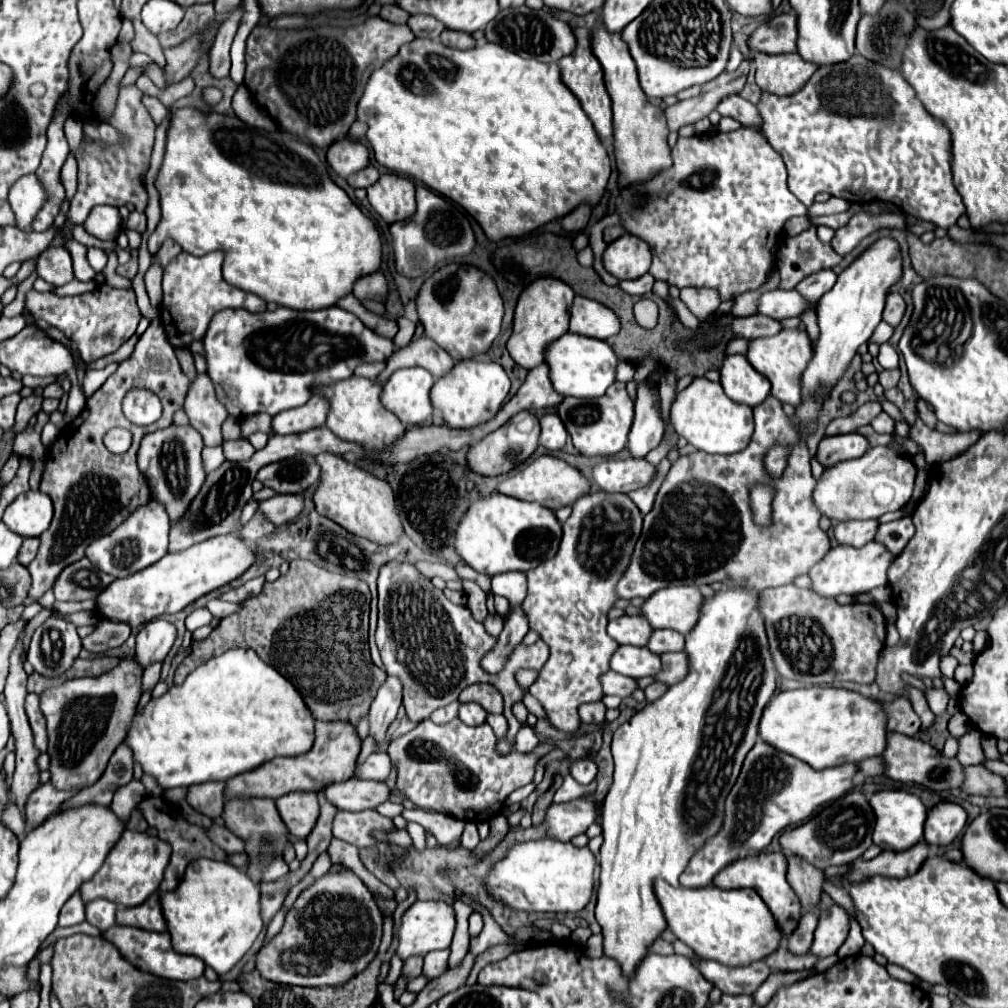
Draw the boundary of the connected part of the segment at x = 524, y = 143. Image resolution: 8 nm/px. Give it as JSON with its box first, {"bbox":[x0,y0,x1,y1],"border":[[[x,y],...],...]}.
{"bbox":[357,39,611,241],"border":[[[413,39],[411,43],[401,45],[399,53],[395,57],[391,57],[389,61],[385,61],[379,69],[375,69],[365,85],[363,97],[359,99],[357,105],[357,119],[367,123],[367,139],[373,147],[373,155],[375,159],[387,167],[393,173],[403,173],[409,175],[413,179],[423,181],[427,187],[431,187],[433,191],[439,191],[441,195],[453,199],[455,203],[459,203],[461,207],[465,207],[465,211],[469,215],[475,217],[475,221],[483,227],[485,235],[493,241],[499,241],[503,237],[519,237],[523,233],[529,233],[545,223],[549,223],[551,219],[563,217],[567,211],[575,209],[581,203],[599,203],[609,173],[611,173],[611,161],[607,157],[605,147],[601,145],[589,117],[583,113],[583,109],[579,107],[579,101],[575,99],[575,95],[571,95],[567,91],[567,87],[561,81],[559,75],[559,65],[557,63],[539,63],[539,61],[527,61],[519,55],[515,55],[513,51],[497,45],[497,43],[479,43],[473,49],[451,49],[445,47],[441,41],[433,41],[433,39]]]}

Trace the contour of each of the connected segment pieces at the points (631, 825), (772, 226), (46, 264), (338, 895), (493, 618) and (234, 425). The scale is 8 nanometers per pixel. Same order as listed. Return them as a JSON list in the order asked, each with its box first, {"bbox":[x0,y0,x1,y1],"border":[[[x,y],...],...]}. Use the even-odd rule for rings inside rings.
[{"bbox":[595,587,777,971],"border":[[[733,587],[729,591],[719,591],[713,597],[705,599],[701,605],[701,615],[697,625],[685,635],[685,653],[689,659],[689,673],[683,681],[671,685],[667,689],[667,693],[663,697],[659,697],[657,701],[649,703],[645,709],[641,709],[639,713],[635,713],[627,723],[623,723],[615,735],[613,735],[613,759],[615,759],[615,781],[601,805],[601,827],[603,827],[603,845],[601,845],[601,855],[599,855],[599,865],[601,865],[601,879],[599,879],[599,889],[597,889],[597,907],[595,907],[595,917],[599,921],[599,925],[603,927],[603,949],[605,955],[611,955],[615,961],[619,961],[619,965],[623,967],[623,971],[635,971],[635,963],[647,953],[647,943],[653,943],[661,931],[667,927],[665,919],[663,919],[663,911],[659,911],[659,903],[655,903],[655,893],[651,891],[651,883],[657,877],[667,879],[667,883],[671,885],[679,885],[679,875],[685,871],[691,855],[709,839],[709,835],[715,835],[715,831],[719,831],[719,823],[723,823],[723,803],[727,793],[731,791],[745,755],[749,753],[749,749],[755,745],[757,741],[757,725],[761,719],[761,711],[763,707],[769,703],[771,695],[775,693],[775,681],[777,681],[777,669],[773,663],[773,657],[769,653],[769,641],[767,641],[767,633],[765,633],[765,623],[763,623],[763,615],[761,615],[761,593],[753,591],[749,587]],[[747,643],[753,645],[753,653],[749,653]]]},{"bbox":[617,127,807,301],"border":[[[740,127],[736,131],[729,133],[715,133],[715,135],[693,135],[693,137],[679,137],[677,145],[671,151],[673,157],[673,165],[667,169],[661,169],[659,173],[655,173],[651,179],[641,181],[641,183],[631,183],[627,187],[621,187],[619,191],[619,205],[617,205],[617,213],[623,221],[623,227],[627,233],[641,237],[643,241],[647,241],[651,245],[653,251],[653,265],[649,269],[649,273],[655,279],[661,279],[669,285],[675,285],[679,289],[683,287],[707,287],[707,289],[715,289],[721,297],[721,301],[731,301],[735,297],[739,297],[745,291],[757,291],[761,289],[767,279],[769,273],[775,267],[775,259],[777,259],[777,251],[783,239],[783,227],[785,221],[791,219],[793,215],[807,215],[807,207],[787,189],[787,169],[785,163],[781,159],[781,155],[769,145],[769,141],[759,133],[750,128]]]},{"bbox":[37,249,73,287],"border":[[[47,249],[39,255],[37,261],[37,275],[47,283],[59,287],[73,281],[73,267],[71,255],[67,249]]]},{"bbox":[255,869,381,987],"border":[[[351,869],[327,873],[297,897],[283,929],[257,953],[255,967],[259,965],[259,973],[275,983],[341,987],[377,955],[381,925],[375,897]]]},{"bbox":[483,613,503,635],"border":[[[489,613],[489,615],[485,617],[483,625],[487,627],[487,631],[489,631],[491,635],[499,635],[499,633],[501,633],[501,627],[503,627],[503,615],[499,615],[499,613]]]},{"bbox":[223,417,239,441],"border":[[[227,417],[223,423],[223,441],[229,439],[239,439],[239,419]]]}]

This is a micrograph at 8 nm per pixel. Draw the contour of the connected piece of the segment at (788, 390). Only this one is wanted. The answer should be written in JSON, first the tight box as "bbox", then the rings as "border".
{"bbox":[747,329,811,407],"border":[[[781,329],[773,337],[757,337],[749,341],[747,349],[747,361],[763,373],[771,381],[771,395],[777,397],[781,403],[789,403],[797,407],[801,403],[801,385],[799,385],[799,375],[803,373],[803,367],[811,359],[811,339],[807,331],[801,329]]]}

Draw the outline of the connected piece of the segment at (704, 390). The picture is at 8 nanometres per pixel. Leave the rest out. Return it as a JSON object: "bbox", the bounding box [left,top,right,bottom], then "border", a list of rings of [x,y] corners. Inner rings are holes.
{"bbox":[671,377,753,453],"border":[[[695,377],[689,387],[677,393],[671,405],[671,423],[677,435],[685,437],[689,445],[705,453],[739,453],[747,447],[753,435],[753,413],[751,407],[733,403],[721,389],[721,383]]]}

